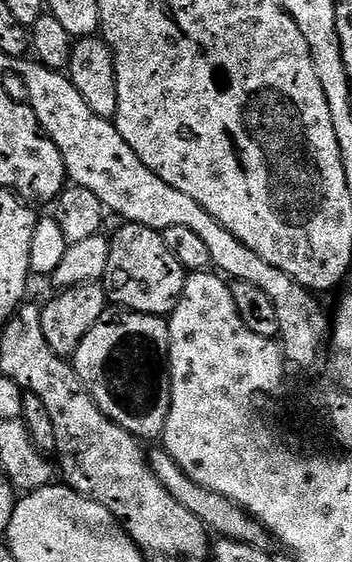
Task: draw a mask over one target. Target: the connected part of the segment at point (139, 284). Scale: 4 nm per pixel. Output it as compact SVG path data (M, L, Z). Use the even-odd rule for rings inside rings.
M130 223L120 226L115 237L110 238L109 263L101 282L108 302L132 313L170 315L181 299L181 291L189 276L187 270L169 255L169 247L165 247L160 230Z

